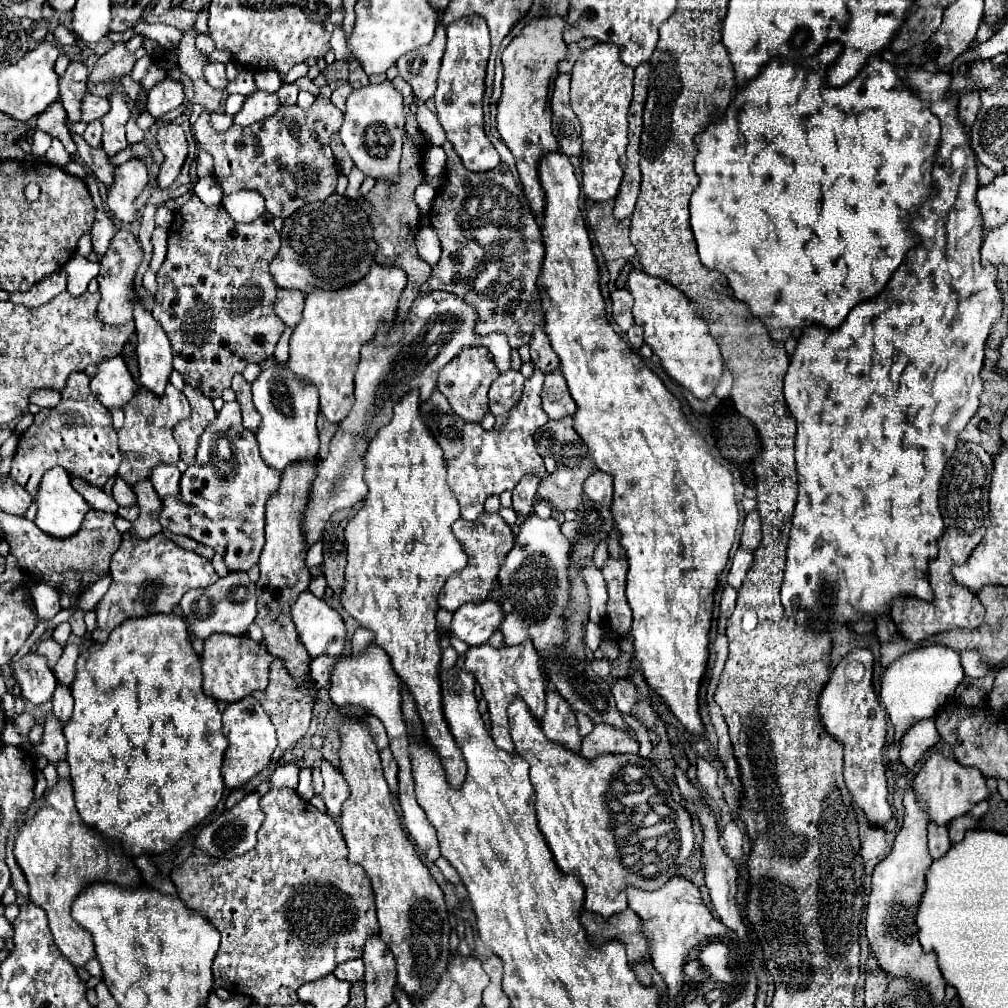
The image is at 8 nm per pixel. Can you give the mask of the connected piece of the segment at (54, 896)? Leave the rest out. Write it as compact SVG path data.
M62 778L46 796L46 802L36 812L36 816L26 822L24 828L18 832L14 856L30 886L30 900L36 906L44 908L48 916L48 926L52 930L58 950L72 966L84 968L86 962L96 956L96 952L90 932L76 924L76 920L70 916L72 902L86 886L94 882L110 882L124 888L140 886L142 876L134 860L124 856L120 848L110 848L110 844L98 832L82 824L74 804L72 782Z

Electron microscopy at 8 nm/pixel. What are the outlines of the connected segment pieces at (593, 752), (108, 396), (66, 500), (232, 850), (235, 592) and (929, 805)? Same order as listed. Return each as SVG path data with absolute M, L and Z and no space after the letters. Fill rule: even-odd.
M598 724L582 740L580 754L586 760L594 760L600 754L638 754L638 742L624 730Z
M114 356L110 360L102 360L98 364L98 374L92 378L92 394L104 404L108 410L124 408L126 402L140 390L128 372L122 356Z
M52 468L52 470L48 470L44 474L42 484L40 484L40 492L36 494L34 500L38 504L36 526L42 532L46 532L48 536L54 536L54 538L70 538L70 536L74 536L82 528L82 520L84 520L86 512L92 510L92 506L72 488L68 472L62 470L62 468Z
M252 792L244 800L240 800L234 808L226 810L222 816L218 816L210 824L206 824L202 828L202 832L198 834L194 848L202 850L214 858L234 858L234 856L240 856L240 854L246 854L248 850L252 850L256 844L256 832L262 824L262 816L264 816L264 812L258 806L258 800L260 800L258 792Z
M228 572L226 578L216 580L208 588L200 590L188 590L182 600L180 600L184 620L188 624L190 636L206 640L212 634L232 634L232 636L242 636L246 634L246 628L254 622L256 618L256 584L248 578L246 572ZM200 600L208 602L206 610L198 610Z
M930 752L928 760L924 762L920 772L912 780L912 790L914 790L920 806L926 810L930 822L934 822L938 826L942 826L942 824L946 826L956 816L970 812L970 808L974 804L978 804L980 800L984 800L988 796L986 780L978 768L964 768L956 760L936 754L936 752Z

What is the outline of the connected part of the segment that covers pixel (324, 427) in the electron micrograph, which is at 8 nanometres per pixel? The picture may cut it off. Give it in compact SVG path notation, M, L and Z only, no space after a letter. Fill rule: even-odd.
M320 414L320 416L318 416L318 434L320 434L320 452L318 452L318 458L320 458L320 460L326 458L326 454L328 454L328 444L330 444L330 440L332 440L334 432L336 432L336 424L330 424L330 422L324 420L324 416Z

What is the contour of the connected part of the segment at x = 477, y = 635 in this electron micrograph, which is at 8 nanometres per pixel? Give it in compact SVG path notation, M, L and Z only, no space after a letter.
M486 600L482 604L462 604L450 622L450 632L466 642L468 646L480 646L488 642L494 630L498 630L502 622L500 604Z

